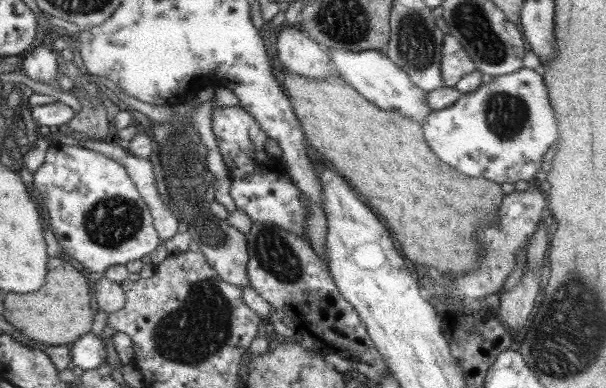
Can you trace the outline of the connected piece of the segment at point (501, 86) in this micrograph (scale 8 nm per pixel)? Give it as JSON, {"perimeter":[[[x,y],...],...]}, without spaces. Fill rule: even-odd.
{"perimeter":[[[522,68],[510,74],[493,77],[476,91],[461,94],[456,103],[440,111],[433,110],[422,121],[422,132],[430,149],[444,163],[471,178],[484,178],[499,184],[527,181],[537,183],[543,176],[552,149],[558,141],[558,121],[552,109],[543,74]]]}

